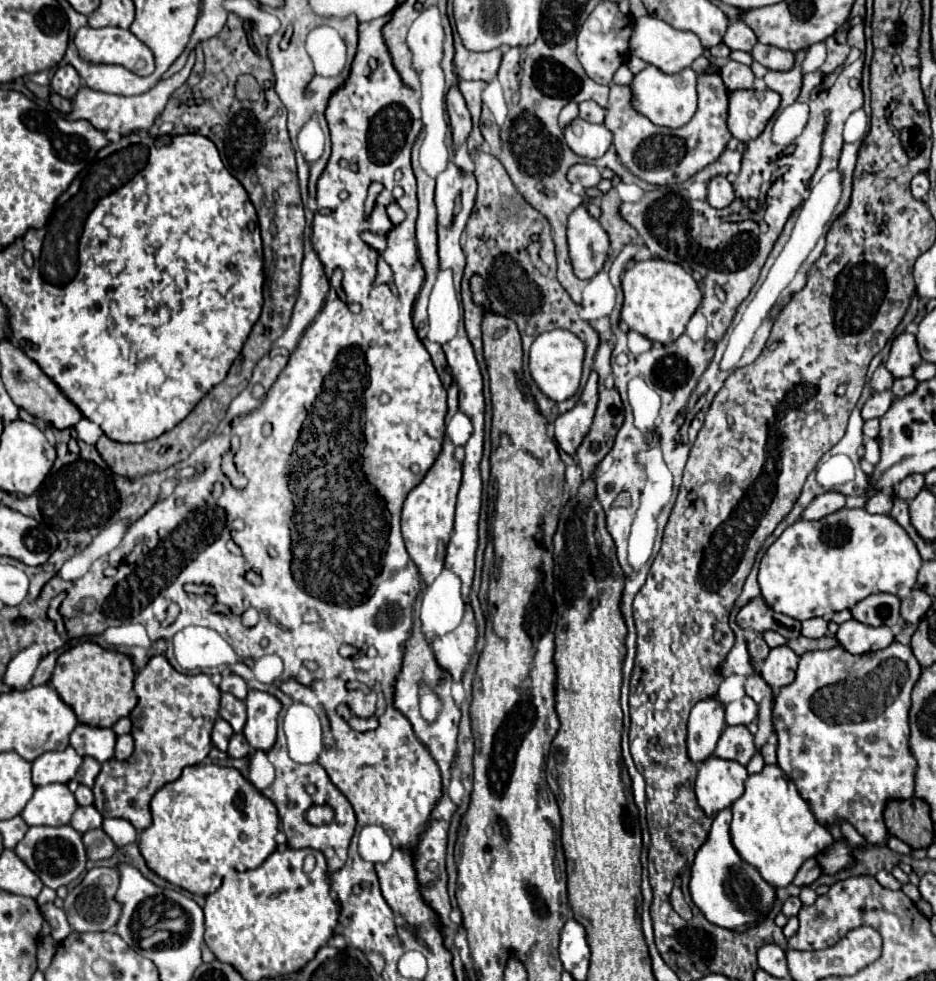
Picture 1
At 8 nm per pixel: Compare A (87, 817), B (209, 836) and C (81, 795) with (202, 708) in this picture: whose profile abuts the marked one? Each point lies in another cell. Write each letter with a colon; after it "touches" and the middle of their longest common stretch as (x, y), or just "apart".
A: touches (98, 811)
B: touches (163, 786)
C: touches (93, 796)

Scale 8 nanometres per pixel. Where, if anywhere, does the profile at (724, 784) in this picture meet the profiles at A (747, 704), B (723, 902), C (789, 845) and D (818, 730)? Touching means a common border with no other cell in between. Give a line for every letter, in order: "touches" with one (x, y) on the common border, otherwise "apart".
A: apart
B: touches (721, 810)
C: touches (742, 793)
D: apart

